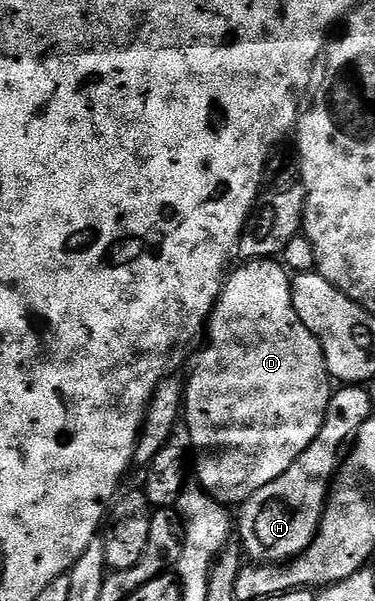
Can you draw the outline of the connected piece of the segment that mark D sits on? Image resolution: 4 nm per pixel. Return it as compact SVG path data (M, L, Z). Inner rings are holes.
M249 260L237 271L230 273L226 277L225 285L221 287L221 294L217 297L217 302L213 305L213 313L209 316L207 323L207 335L209 334L209 343L205 346L205 351L201 354L201 359L197 362L197 367L193 370L193 375L183 386L183 422L189 425L189 438L193 441L193 450L197 453L197 474L196 481L201 483L204 490L209 491L213 498L218 498L226 504L244 503L246 498L250 498L259 488L271 484L299 456L309 447L311 440L319 436L319 428L323 428L323 420L327 416L327 404L331 400L335 389L334 379L329 377L329 369L323 356L323 348L319 344L317 337L310 332L307 324L299 320L299 312L295 312L293 307L293 284L291 274L280 261L277 260Z

